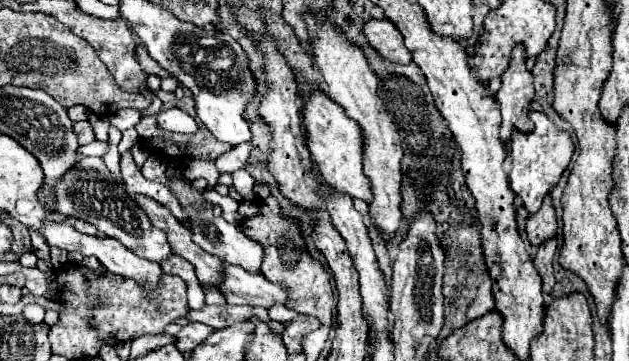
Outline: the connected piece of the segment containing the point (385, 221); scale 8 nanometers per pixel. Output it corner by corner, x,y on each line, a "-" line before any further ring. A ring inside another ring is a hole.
308,18
308,26
316,30
316,42
312,42
314,48
314,60
318,70
322,72
326,84
328,84
328,96
338,102
346,116
352,118
364,132
364,174
368,176
372,184
372,200
368,202
370,206
370,220
374,228
388,238
392,238
400,226
402,210
400,210
400,182
402,182
402,172
400,172
400,158
402,158
402,146
400,146
400,134
386,114
382,100
376,94
378,78
370,70
368,60
364,58
362,50
346,40
346,34
338,30
334,22
324,22
324,26
316,26
312,18

